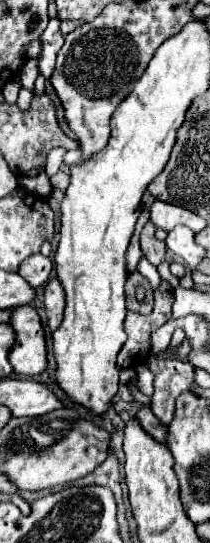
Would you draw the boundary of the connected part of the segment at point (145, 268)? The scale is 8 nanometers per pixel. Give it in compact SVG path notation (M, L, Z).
M142 257L141 261L139 262L138 271L149 280L154 291L158 290L162 278L156 267L147 261L145 257Z

